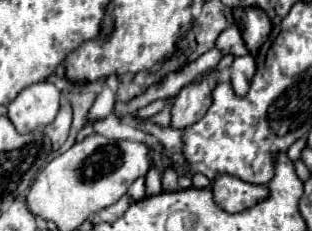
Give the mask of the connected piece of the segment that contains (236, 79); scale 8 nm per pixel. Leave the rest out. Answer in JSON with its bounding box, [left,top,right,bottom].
[231,56,255,96]

